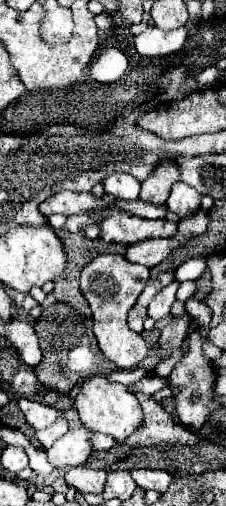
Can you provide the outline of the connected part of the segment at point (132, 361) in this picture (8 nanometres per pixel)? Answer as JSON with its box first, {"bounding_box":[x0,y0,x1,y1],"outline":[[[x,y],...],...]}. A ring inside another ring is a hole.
{"bounding_box":[80,254,172,370],"outline":[[[100,254],[88,266],[84,266],[80,274],[80,290],[92,308],[92,322],[94,322],[92,330],[100,344],[100,350],[108,360],[112,360],[124,370],[136,368],[140,360],[146,358],[148,350],[157,350],[161,359],[170,356],[172,351],[170,344],[164,347],[158,344],[146,344],[146,340],[138,332],[128,328],[128,312],[142,294],[144,284],[148,284],[148,278],[150,278],[150,270],[146,266],[132,264],[118,254]]]}

